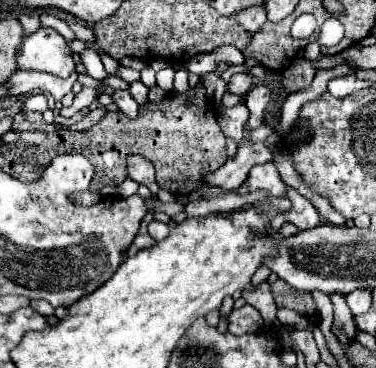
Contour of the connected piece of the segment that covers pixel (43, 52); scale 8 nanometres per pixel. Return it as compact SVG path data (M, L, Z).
M40 27L22 41L22 51L16 53L16 63L22 69L46 71L62 79L76 73L72 49L58 31L46 27Z

